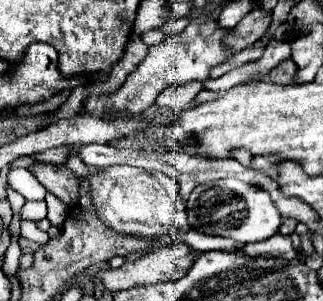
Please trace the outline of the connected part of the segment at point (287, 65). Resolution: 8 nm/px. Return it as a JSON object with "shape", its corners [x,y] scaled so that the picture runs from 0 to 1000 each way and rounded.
{"shape":[[[904,193],[898,199],[879,199],[848,239],[836,239],[842,259],[861,259],[854,266],[861,279],[904,279],[910,259],[916,259],[916,246],[923,246],[923,219],[910,213]]]}

